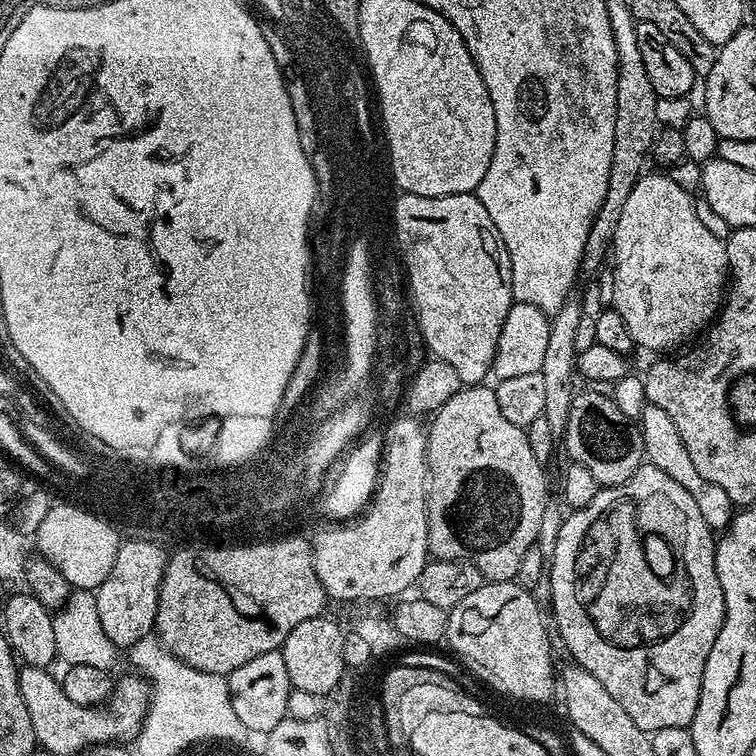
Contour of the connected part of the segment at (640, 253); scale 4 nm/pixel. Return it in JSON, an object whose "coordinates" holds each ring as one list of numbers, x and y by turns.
{"coordinates":[[645,174,630,190,626,206,622,206,622,218,610,237,612,256,616,264,612,268,611,307,622,316,626,330,630,332,637,349,649,348,652,354,664,354,667,348,676,348,695,332,703,333,715,321,726,296,726,281,730,276,728,250,725,241,714,238,695,214,693,197,671,180,668,174]]}

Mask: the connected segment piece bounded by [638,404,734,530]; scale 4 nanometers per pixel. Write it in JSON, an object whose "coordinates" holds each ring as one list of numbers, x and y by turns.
{"coordinates":[[648,404,638,417,638,431,640,443,644,449,644,460,658,470,662,470,662,474,670,474,670,478,674,478,674,482,678,482,678,486,682,486,682,490,686,490,686,494,694,498,698,511,701,512,708,528,727,529,732,522,734,505,730,502,730,497,726,495,726,490,714,486,714,482,706,482,706,478,698,474,686,450,686,442,682,442,682,437,678,435,678,429,674,426,670,414,666,414,666,410,658,410,658,406]]}

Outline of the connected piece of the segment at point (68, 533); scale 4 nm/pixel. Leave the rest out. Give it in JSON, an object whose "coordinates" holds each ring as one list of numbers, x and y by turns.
{"coordinates":[[56,502,51,505,49,512,42,520,42,524,38,526,34,542,40,547,39,555,43,559,49,560,63,574,66,582,72,585,73,589,89,588,89,590,95,590,110,574,110,570,114,566,114,558,118,558,122,537,102,516,89,512,88,509,77,506,75,503,72,505]]}

